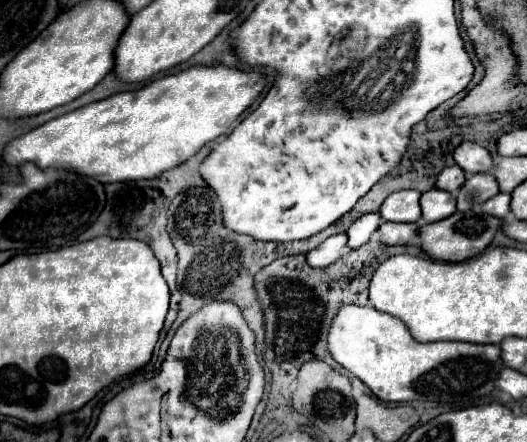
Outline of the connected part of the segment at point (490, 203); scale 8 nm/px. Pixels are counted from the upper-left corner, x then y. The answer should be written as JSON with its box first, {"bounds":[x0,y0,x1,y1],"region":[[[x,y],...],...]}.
{"bounds":[482,192,510,220],"region":[[[502,192],[496,194],[494,198],[490,198],[482,204],[482,210],[486,214],[492,214],[496,218],[506,220],[510,216],[510,194],[502,194]]]}

